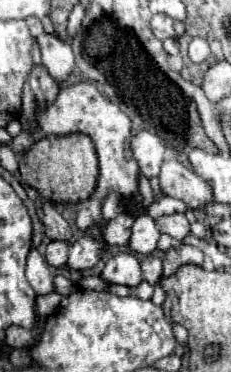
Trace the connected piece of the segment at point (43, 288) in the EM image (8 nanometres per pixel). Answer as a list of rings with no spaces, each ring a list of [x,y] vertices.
[[[36,248],[30,250],[28,254],[28,264],[26,264],[26,278],[30,282],[30,286],[34,288],[34,292],[38,296],[46,296],[46,294],[52,294],[56,292],[56,286],[54,286],[54,280],[52,280],[52,272],[46,264],[46,260],[38,254]]]

